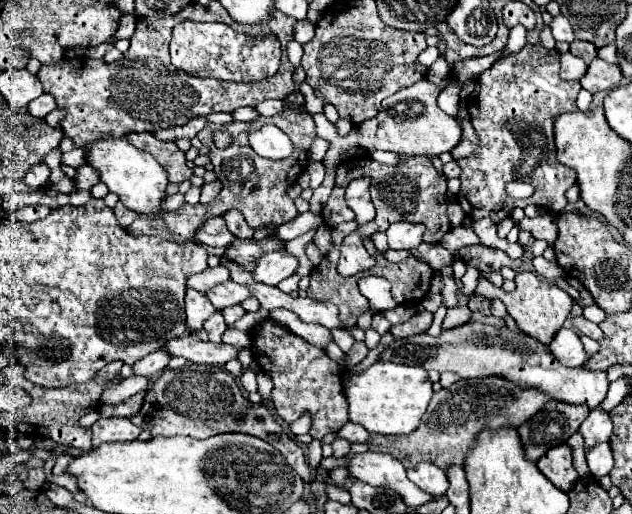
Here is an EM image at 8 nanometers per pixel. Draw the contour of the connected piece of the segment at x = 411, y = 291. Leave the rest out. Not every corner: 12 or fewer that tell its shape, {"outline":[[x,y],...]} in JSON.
{"outline":[[413,257],[375,259],[371,275],[393,285],[393,299],[417,305],[433,269]]}

